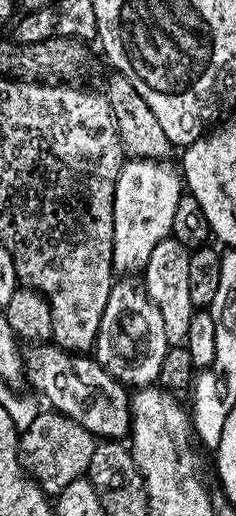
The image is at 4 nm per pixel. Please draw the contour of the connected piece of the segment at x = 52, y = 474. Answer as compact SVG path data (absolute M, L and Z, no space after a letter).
M55 410L37 411L34 422L19 433L18 439L21 466L49 498L59 496L66 486L70 486L70 482L81 479L87 473L98 443L90 430L78 426L78 422Z

